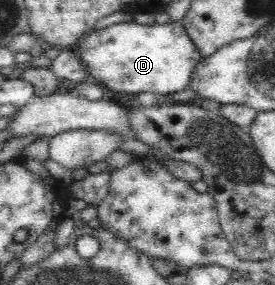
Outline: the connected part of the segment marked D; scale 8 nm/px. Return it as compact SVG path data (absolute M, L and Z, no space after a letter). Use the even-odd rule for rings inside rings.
M134 21L116 23L103 29L91 30L74 49L90 72L102 86L122 93L154 91L165 98L182 91L190 83L190 73L200 61L200 52L186 36L181 21L164 25L139 25Z

